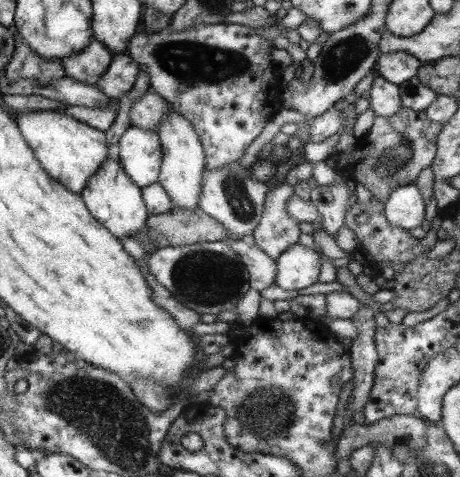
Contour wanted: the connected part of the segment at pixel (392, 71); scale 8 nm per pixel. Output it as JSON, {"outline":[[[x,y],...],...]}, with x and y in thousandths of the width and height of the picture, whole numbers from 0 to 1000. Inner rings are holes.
{"outline":[[[854,107],[822,119],[815,151],[867,180],[902,161],[917,136],[917,128],[878,107]]]}

